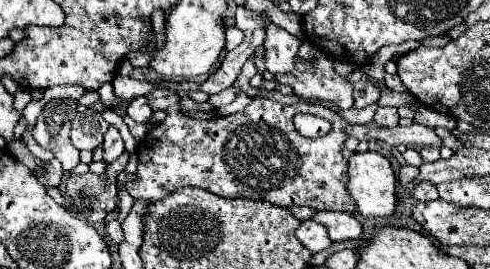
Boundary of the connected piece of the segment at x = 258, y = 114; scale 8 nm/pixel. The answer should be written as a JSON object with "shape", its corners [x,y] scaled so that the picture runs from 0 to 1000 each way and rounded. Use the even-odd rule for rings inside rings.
{"shape":[[[320,331],[300,353],[300,375],[316,413],[324,405],[337,413],[341,435],[329,457],[320,457],[300,494],[296,524],[280,546],[280,584],[284,584],[280,673],[255,680],[255,703],[271,740],[324,747],[365,695],[406,695],[406,703],[431,710],[463,740],[520,740],[520,747],[549,747],[569,770],[627,762],[639,777],[724,792],[729,770],[720,770],[720,740],[712,740],[712,717],[704,710],[704,606],[708,599],[696,576],[700,532],[708,517],[704,487],[712,457],[688,420],[680,420],[676,405],[663,405],[659,390],[635,390],[635,383],[578,390],[553,368],[524,361],[492,420],[443,435],[431,450],[418,450],[418,442],[402,450],[402,442],[378,435],[365,420],[365,361],[353,338]],[[602,420],[631,420],[659,435],[676,450],[680,480],[655,517],[614,509],[598,472]]]}

